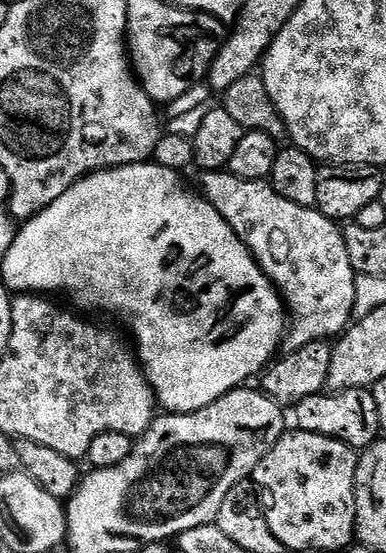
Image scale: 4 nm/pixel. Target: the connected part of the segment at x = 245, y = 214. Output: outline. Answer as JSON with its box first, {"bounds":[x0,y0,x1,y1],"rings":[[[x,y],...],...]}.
{"bounds":[200,169,359,350],"rings":[[[227,169],[206,171],[200,177],[200,194],[229,222],[261,266],[261,272],[281,294],[287,308],[284,350],[336,340],[354,318],[359,282],[351,257],[347,257],[344,230],[321,211],[287,201],[268,182],[240,179]]]}

